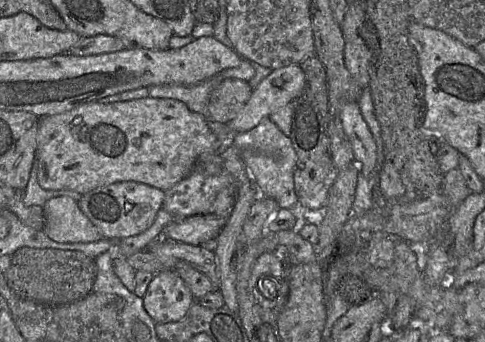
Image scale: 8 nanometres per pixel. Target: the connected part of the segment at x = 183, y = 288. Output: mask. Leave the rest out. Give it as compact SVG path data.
M164 269L150 282L143 305L156 324L182 319L195 297L184 280L173 269Z

